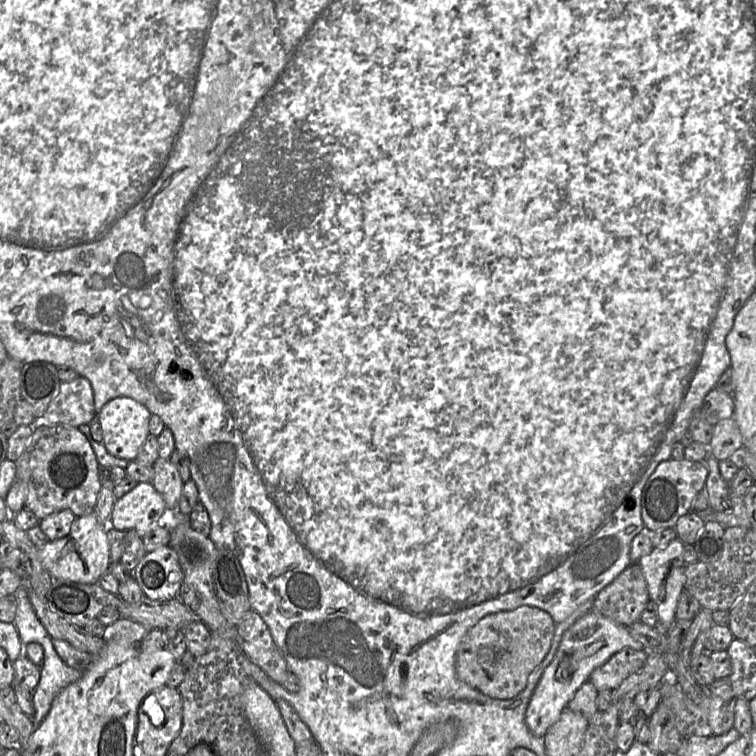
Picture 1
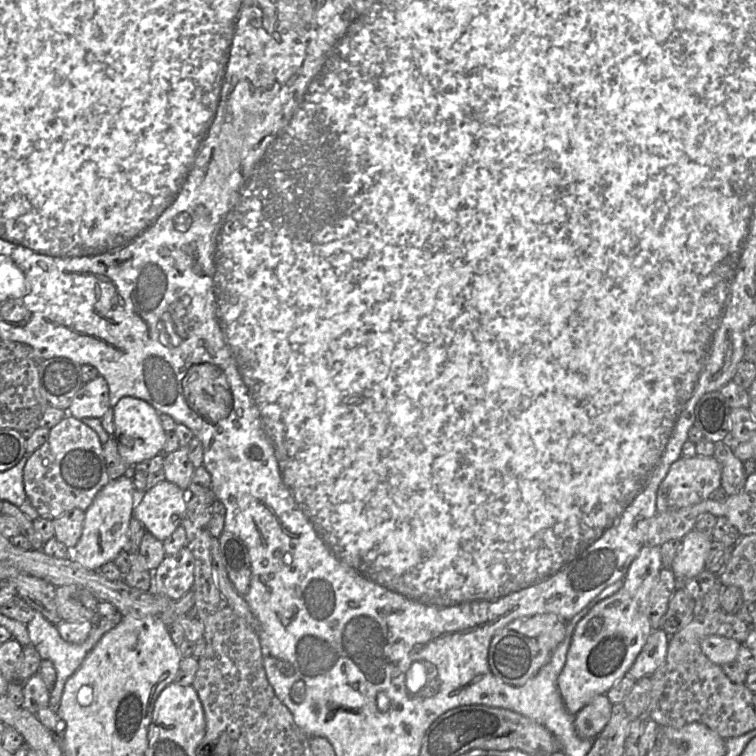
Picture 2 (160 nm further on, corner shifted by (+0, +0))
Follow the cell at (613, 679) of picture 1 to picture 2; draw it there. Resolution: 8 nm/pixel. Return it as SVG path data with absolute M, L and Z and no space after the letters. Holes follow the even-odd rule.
M655 629L649 636L642 651L625 676L638 680L653 674L665 662L670 636L662 629Z

